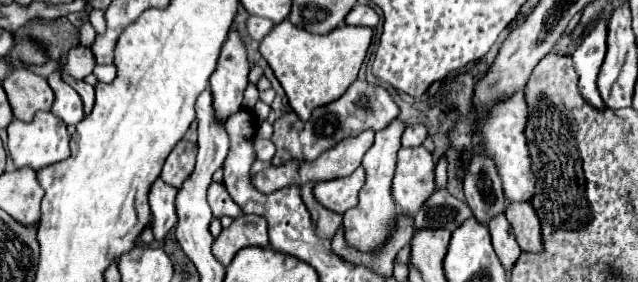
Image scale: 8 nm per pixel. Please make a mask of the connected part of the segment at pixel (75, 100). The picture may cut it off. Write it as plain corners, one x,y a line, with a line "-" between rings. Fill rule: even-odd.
52,72
48,76
48,84
56,94
54,106
52,106
52,114
62,118
66,124
78,124
84,118
84,110
82,110
82,98
78,96
78,92
74,88
70,88
56,72

